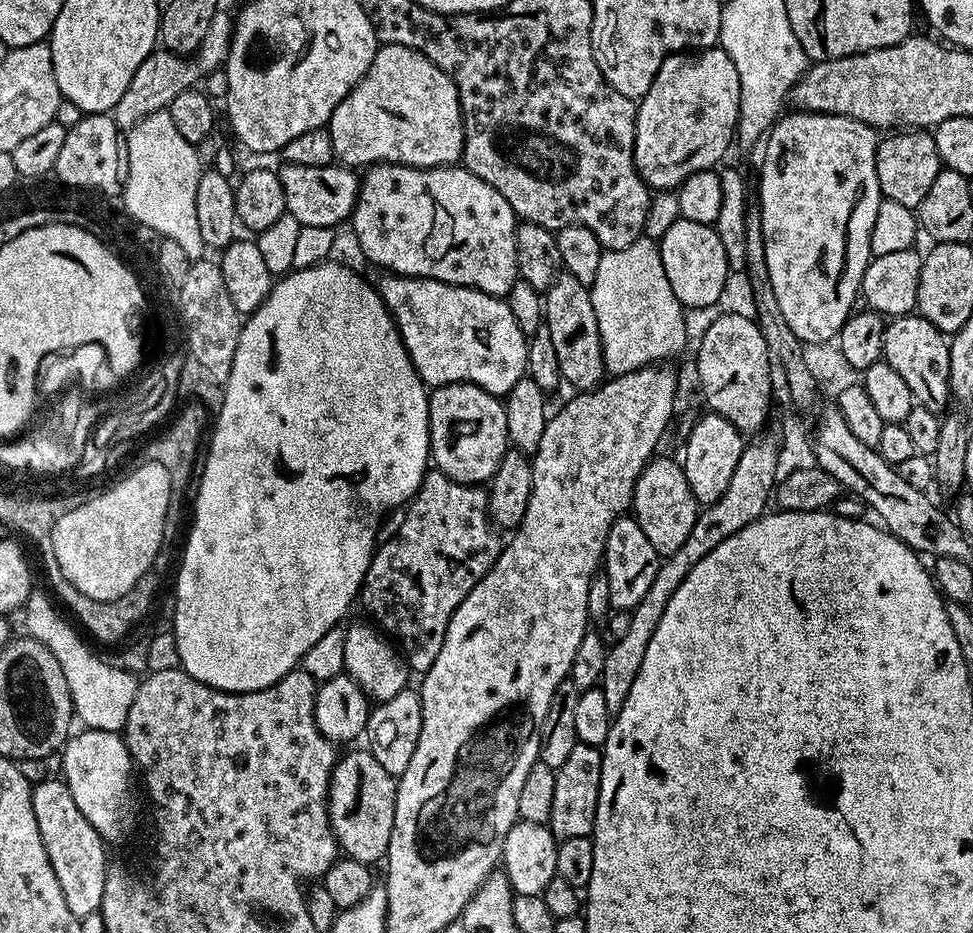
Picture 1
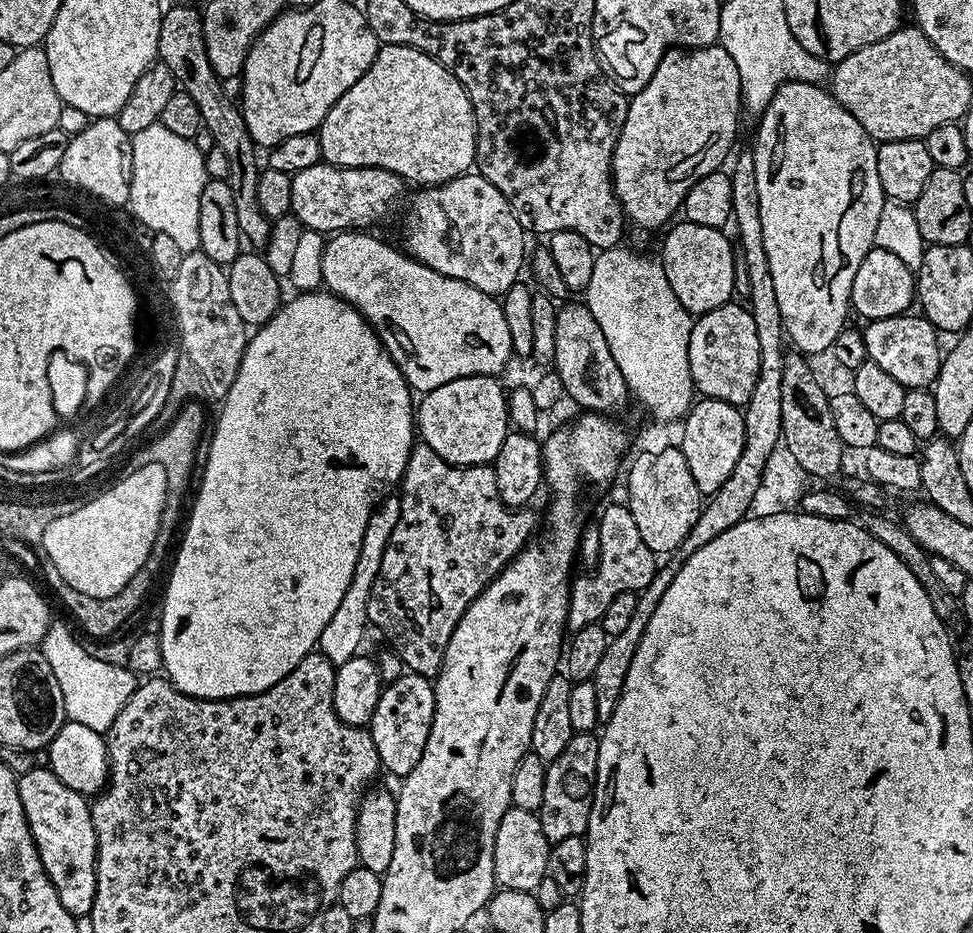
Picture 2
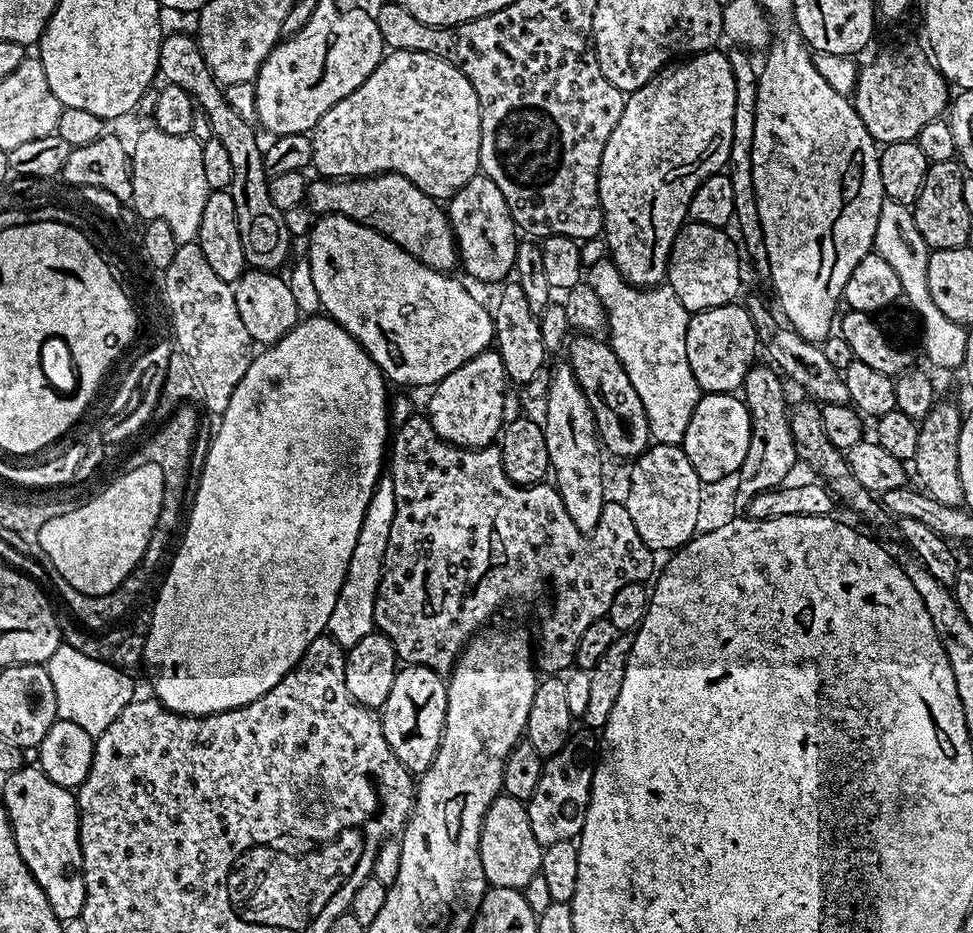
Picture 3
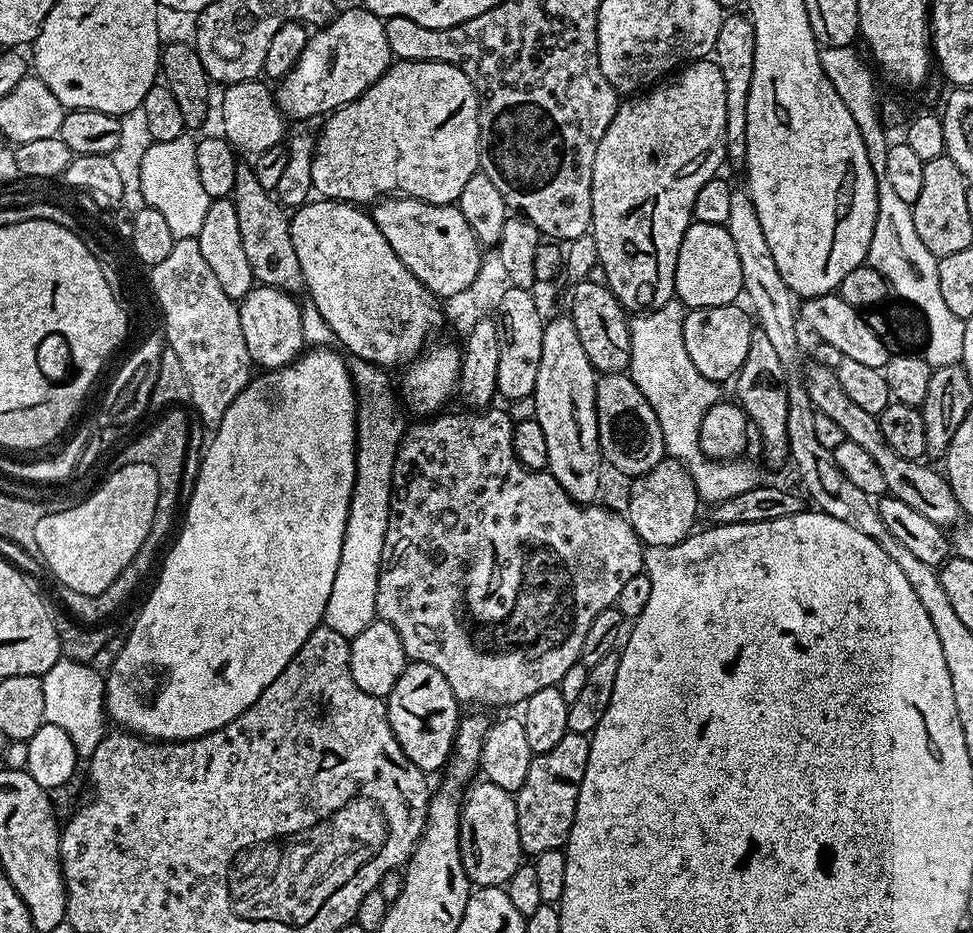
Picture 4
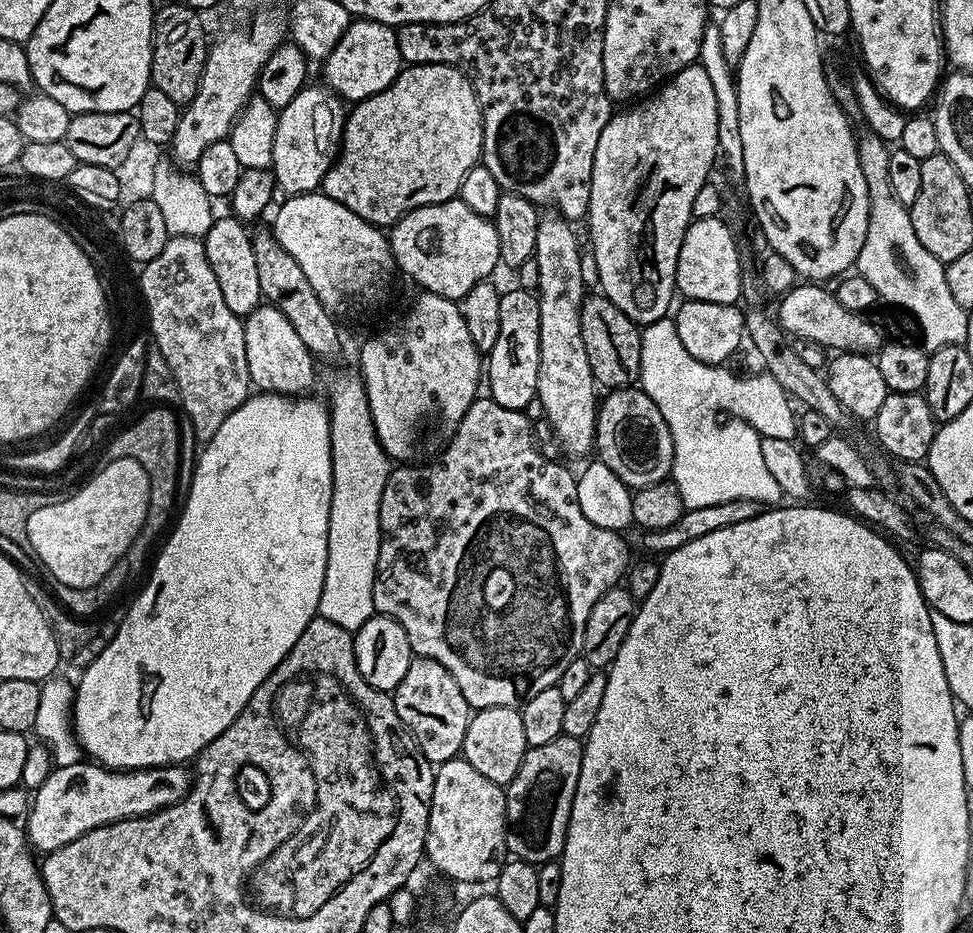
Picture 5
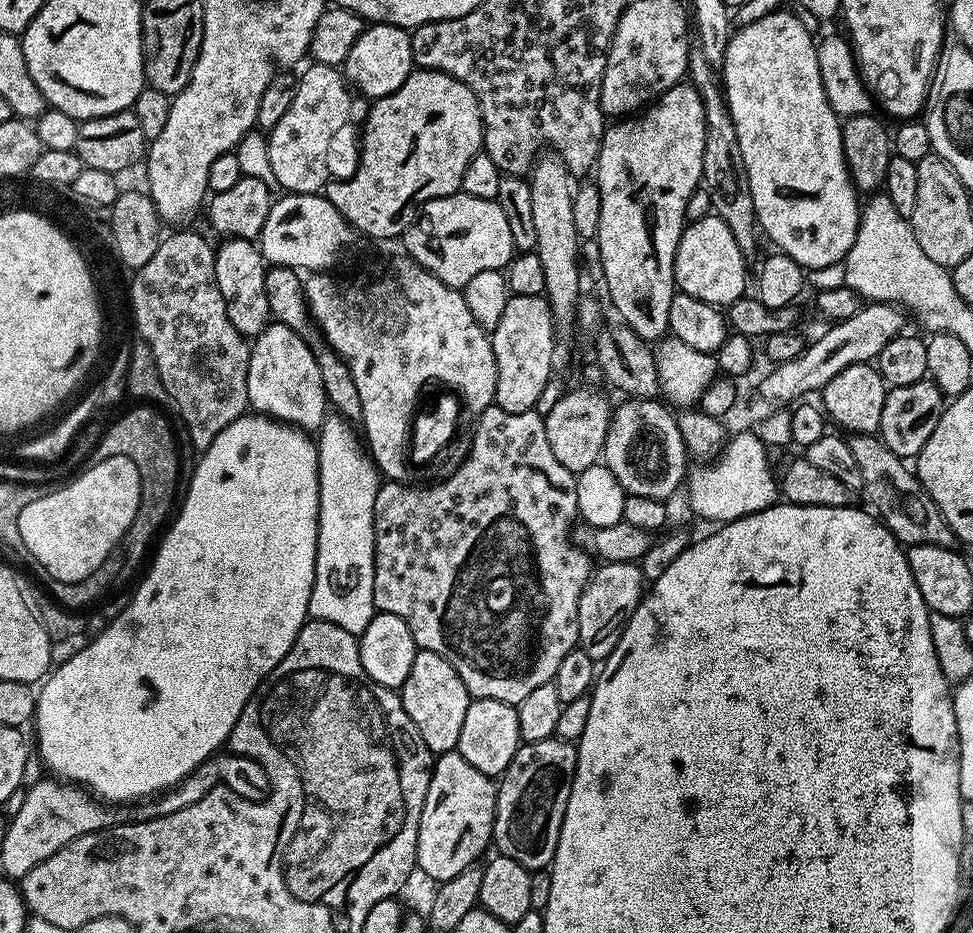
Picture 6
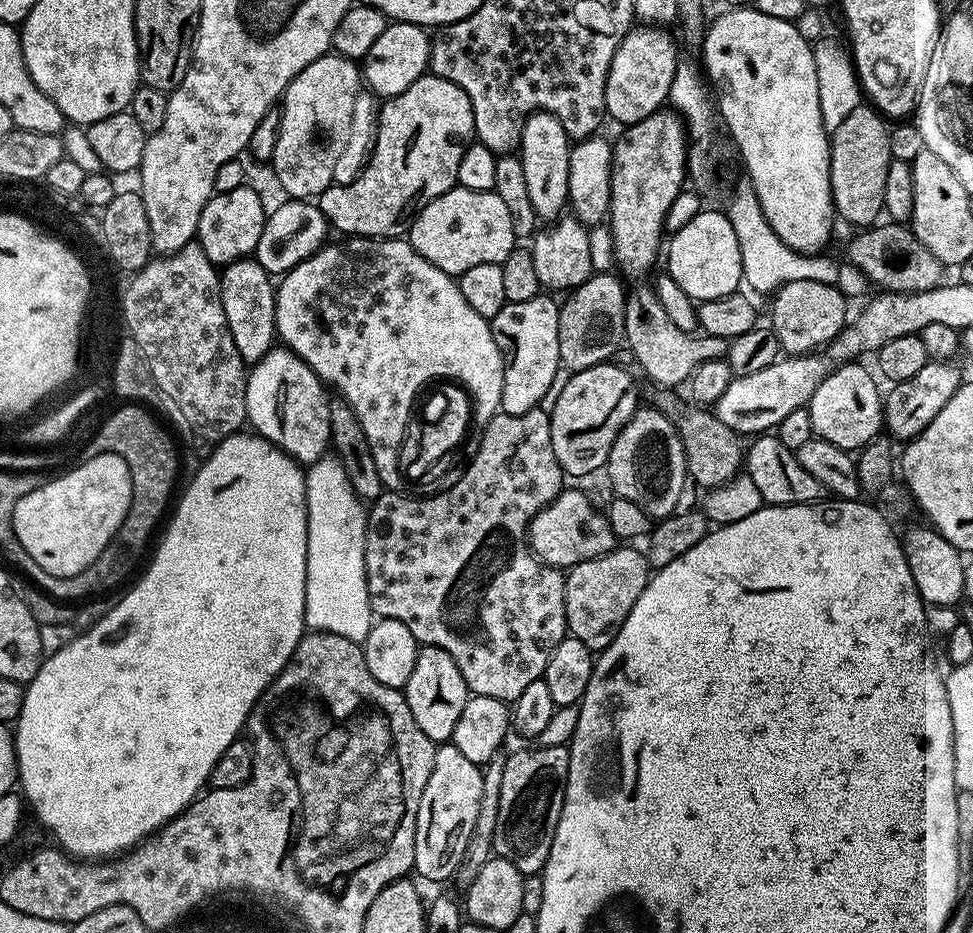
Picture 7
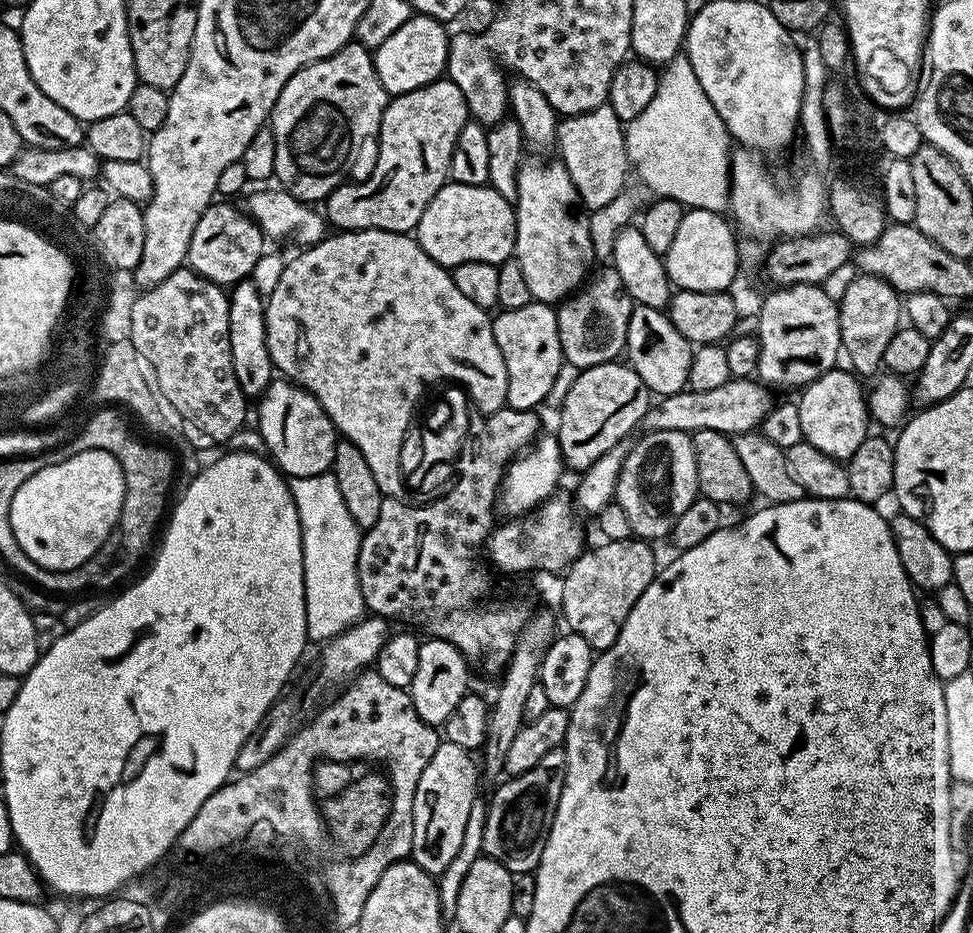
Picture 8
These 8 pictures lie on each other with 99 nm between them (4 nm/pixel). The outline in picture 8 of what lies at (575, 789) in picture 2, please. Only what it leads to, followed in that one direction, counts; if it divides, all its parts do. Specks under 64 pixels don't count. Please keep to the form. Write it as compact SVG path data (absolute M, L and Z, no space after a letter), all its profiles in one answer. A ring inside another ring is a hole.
M563 748L550 750L526 774L505 779L505 784L487 801L488 817L484 827L483 855L502 862L513 874L535 873L540 865L542 850L546 850L546 838L550 838L550 826L558 810L558 798L562 798L562 786L566 778L566 754Z

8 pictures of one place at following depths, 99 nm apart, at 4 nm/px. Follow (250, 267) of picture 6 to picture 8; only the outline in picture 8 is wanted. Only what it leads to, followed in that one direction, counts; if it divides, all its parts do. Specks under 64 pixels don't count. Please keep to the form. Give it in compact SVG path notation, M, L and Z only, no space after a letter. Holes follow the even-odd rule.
M249 278L231 285L228 298L230 359L234 362L234 378L238 378L238 386L242 386L244 395L249 398L263 396L274 379L270 350L266 346L266 300L262 292L260 296L260 288L254 281L255 279Z

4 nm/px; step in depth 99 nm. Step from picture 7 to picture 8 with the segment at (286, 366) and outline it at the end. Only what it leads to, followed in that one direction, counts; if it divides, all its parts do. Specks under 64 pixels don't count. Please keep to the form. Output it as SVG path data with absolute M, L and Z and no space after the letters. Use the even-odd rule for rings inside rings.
M276 378L268 385L264 395L259 397L258 404L260 404L260 409L257 412L255 409L254 420L256 416L257 422L260 423L258 431L264 440L264 448L285 477L310 478L314 474L322 474L331 469L336 453L338 433L336 427L332 425L332 419L328 417L326 410L322 410L314 394L310 394L303 386L287 378Z

